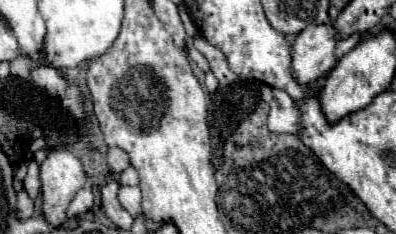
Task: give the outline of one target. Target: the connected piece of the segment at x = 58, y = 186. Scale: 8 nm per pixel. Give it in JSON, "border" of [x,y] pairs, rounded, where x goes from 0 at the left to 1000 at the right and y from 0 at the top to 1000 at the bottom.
{"border":[[[134,641],[104,701],[109,872],[134,915],[159,915],[179,846],[215,795],[220,744],[205,684],[174,641]]]}

